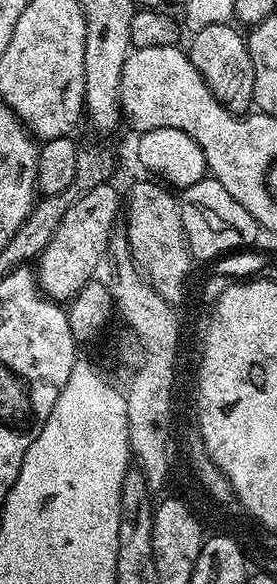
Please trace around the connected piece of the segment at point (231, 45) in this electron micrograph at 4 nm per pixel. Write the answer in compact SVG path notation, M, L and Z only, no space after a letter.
M231 23L206 26L200 32L190 36L189 54L192 65L201 73L201 77L209 85L213 97L227 111L247 113L253 107L253 57L249 57L249 49L244 32Z

